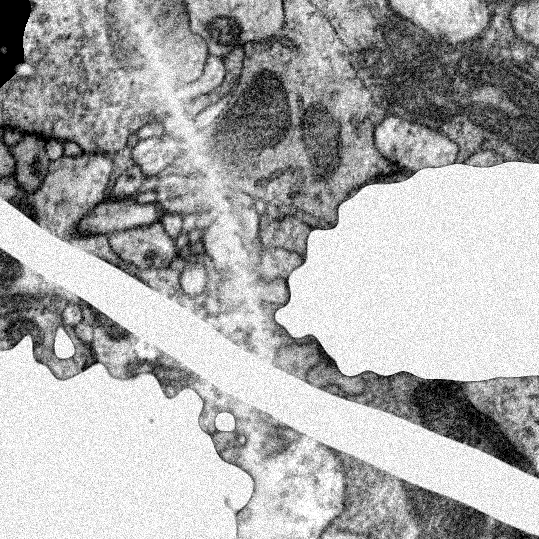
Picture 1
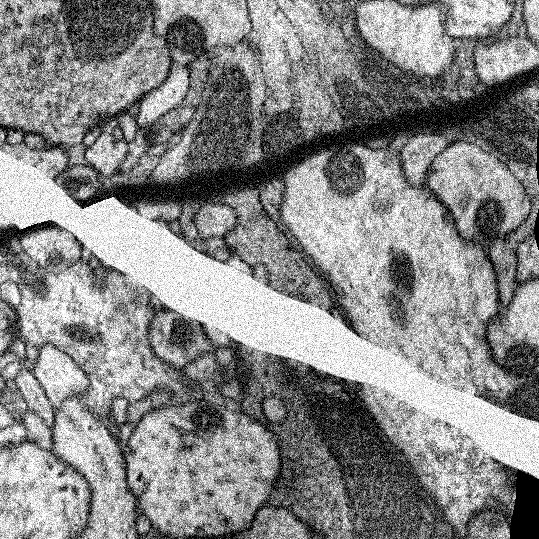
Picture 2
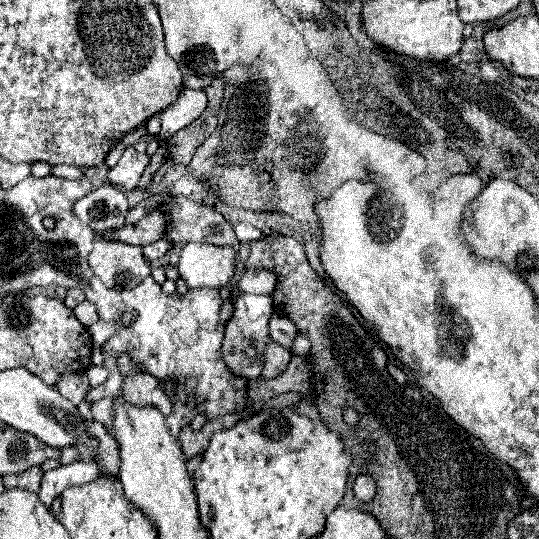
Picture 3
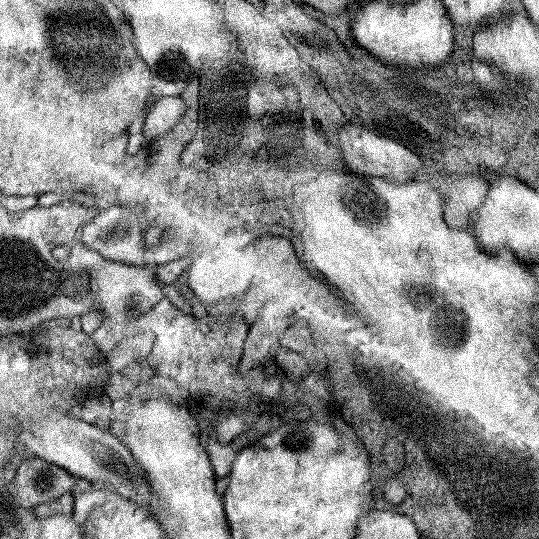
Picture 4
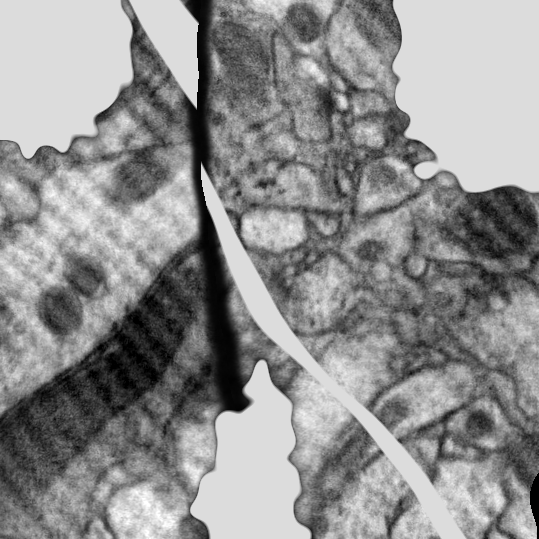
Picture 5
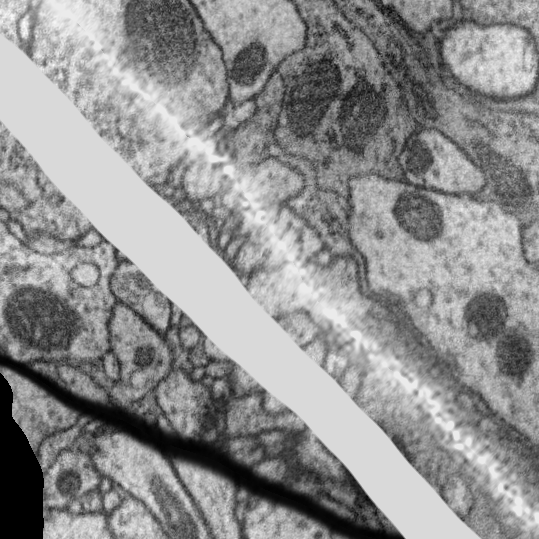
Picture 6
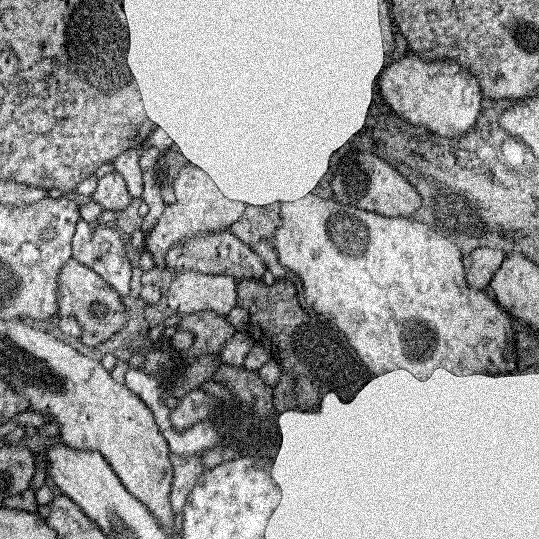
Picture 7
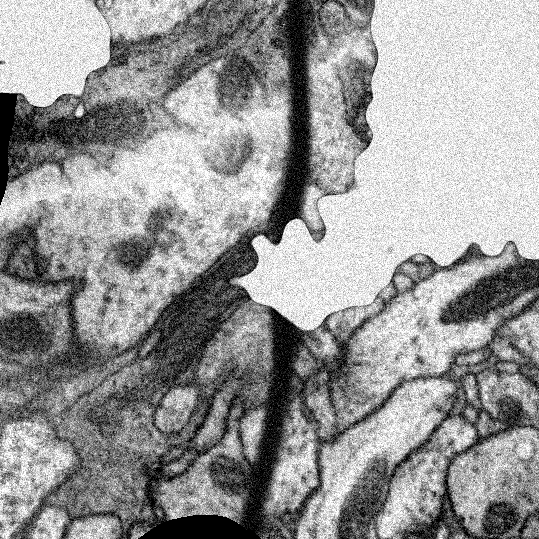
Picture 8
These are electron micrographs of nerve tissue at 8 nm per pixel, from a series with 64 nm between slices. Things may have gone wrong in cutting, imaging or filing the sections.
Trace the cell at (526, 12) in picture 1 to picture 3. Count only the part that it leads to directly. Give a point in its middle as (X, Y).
(526, 47)

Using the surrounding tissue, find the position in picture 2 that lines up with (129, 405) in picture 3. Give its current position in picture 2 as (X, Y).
(52, 378)

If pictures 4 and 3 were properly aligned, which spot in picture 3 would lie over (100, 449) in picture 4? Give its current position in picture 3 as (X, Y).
(73, 422)

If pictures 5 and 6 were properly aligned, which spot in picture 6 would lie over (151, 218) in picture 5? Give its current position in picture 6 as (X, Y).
(416, 263)

